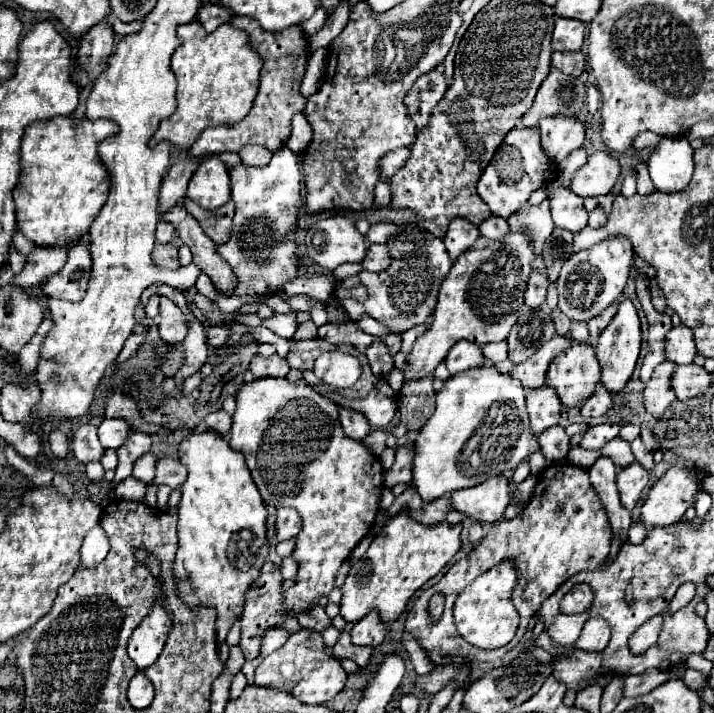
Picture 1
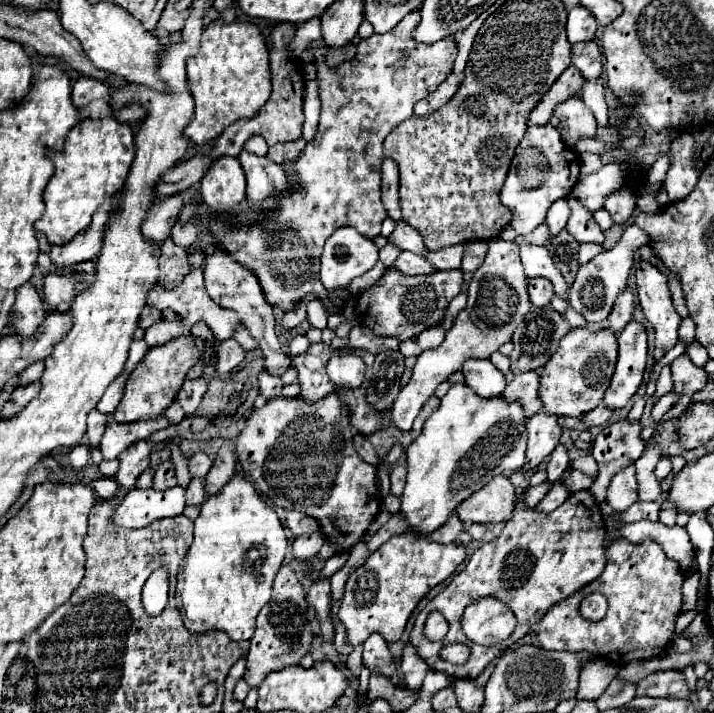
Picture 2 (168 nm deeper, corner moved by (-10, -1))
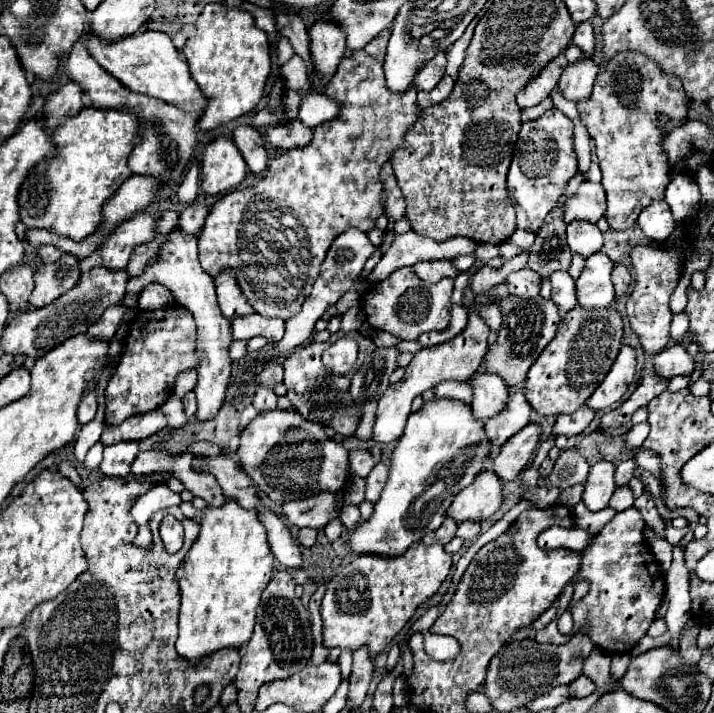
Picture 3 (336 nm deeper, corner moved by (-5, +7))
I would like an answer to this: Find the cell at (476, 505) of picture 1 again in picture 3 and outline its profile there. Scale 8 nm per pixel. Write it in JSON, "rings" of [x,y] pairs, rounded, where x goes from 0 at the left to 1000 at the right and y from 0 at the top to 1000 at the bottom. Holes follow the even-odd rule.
{"rings":[[[681,661],[675,669],[669,669],[669,675],[664,675],[664,680],[655,680],[647,686],[647,691],[641,691],[641,697],[636,697],[625,722],[641,734],[678,731],[697,717],[703,703],[706,694],[697,666]]]}

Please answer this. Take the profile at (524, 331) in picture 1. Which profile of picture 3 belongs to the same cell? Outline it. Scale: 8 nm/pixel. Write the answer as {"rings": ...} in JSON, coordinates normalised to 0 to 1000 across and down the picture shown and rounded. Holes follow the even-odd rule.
{"rings":[[[714,414],[709,422],[703,422],[700,433],[706,442],[706,453],[697,467],[697,478],[692,484],[686,484],[686,489],[681,495],[681,520],[697,523],[714,543],[734,540],[742,512],[754,504],[754,495],[759,495],[759,489],[776,475],[779,459],[784,453],[787,442],[784,442],[782,431],[776,428],[776,422],[765,422],[756,414],[751,414],[745,419]]]}

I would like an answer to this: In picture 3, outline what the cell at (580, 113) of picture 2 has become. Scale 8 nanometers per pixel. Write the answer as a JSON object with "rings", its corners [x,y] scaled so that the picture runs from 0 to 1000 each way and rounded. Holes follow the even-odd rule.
{"rings":[[[818,80],[812,88],[796,91],[782,114],[782,125],[790,139],[812,144],[824,142],[829,133],[829,119],[838,105],[838,91],[829,80]]]}

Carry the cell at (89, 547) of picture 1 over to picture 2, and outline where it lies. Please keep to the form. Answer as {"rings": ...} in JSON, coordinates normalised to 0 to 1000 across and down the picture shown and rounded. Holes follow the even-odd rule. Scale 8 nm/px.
{"rings":[[[251,680],[234,689],[186,684],[164,711],[158,731],[161,736],[169,739],[195,742],[206,739],[220,728],[254,722],[256,711],[259,711],[259,686]]]}

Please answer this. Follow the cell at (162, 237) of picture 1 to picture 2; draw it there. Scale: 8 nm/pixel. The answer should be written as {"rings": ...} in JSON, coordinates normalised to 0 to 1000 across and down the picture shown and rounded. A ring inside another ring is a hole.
{"rings":[[[248,313],[239,324],[239,335],[251,344],[251,346],[268,346],[276,335],[276,321],[270,313]]]}

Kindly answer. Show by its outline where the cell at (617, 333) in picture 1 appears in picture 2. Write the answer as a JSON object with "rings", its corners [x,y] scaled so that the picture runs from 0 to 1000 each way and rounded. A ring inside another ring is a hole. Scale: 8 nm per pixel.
{"rings":[[[881,450],[867,470],[867,504],[856,540],[845,557],[850,574],[878,571],[898,540],[906,506],[906,467],[898,453]]]}

